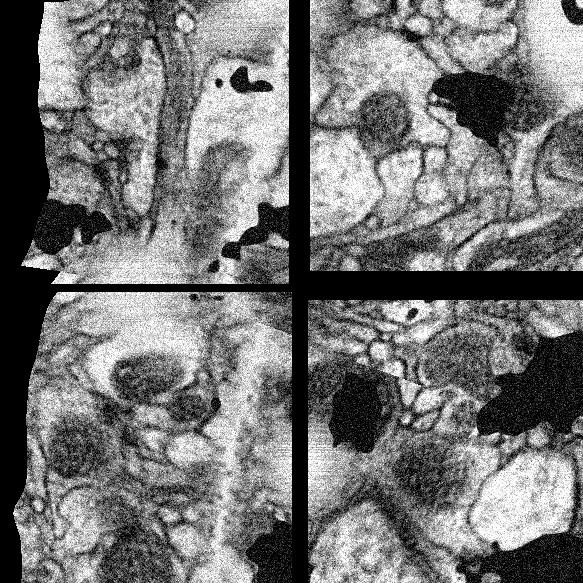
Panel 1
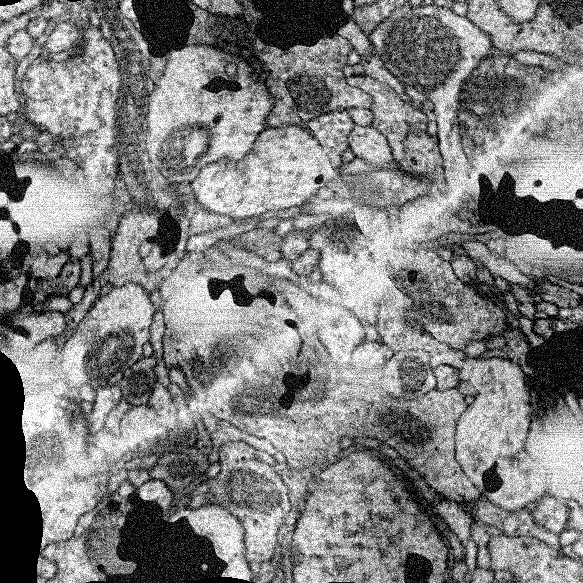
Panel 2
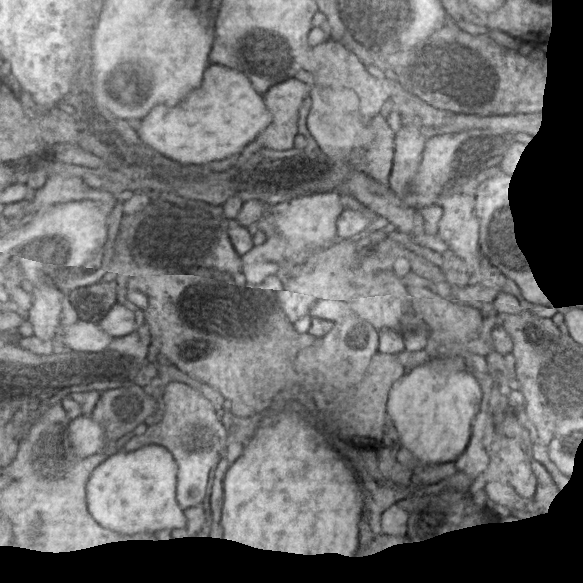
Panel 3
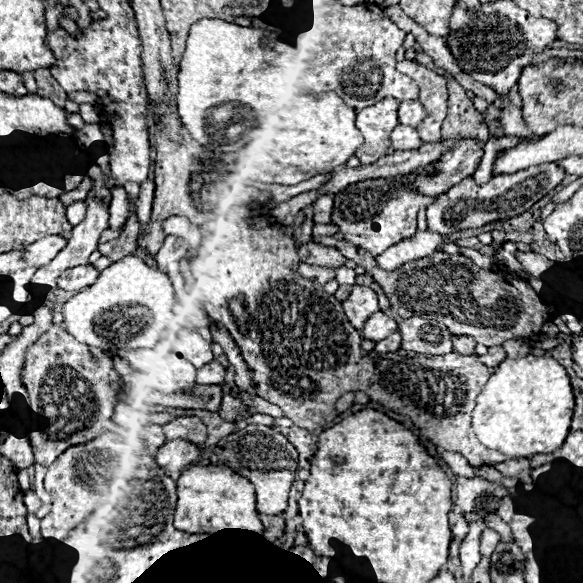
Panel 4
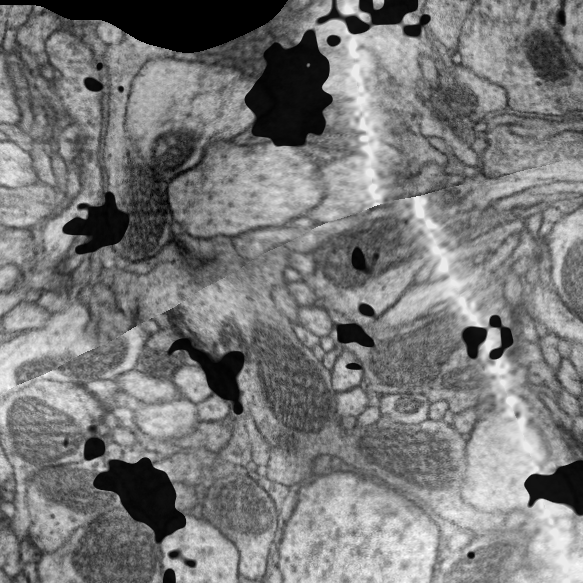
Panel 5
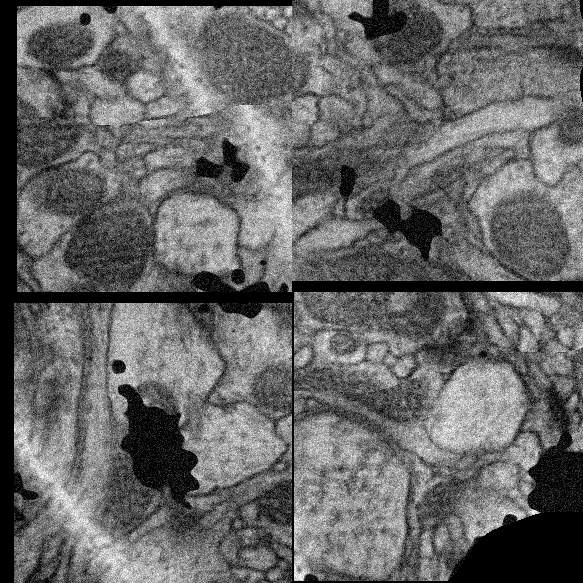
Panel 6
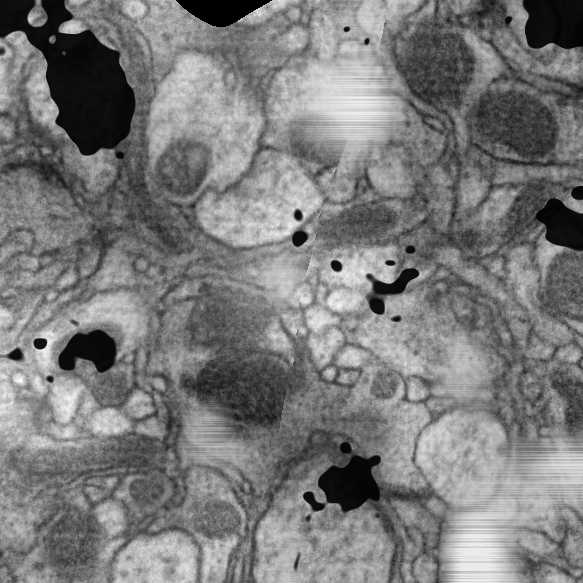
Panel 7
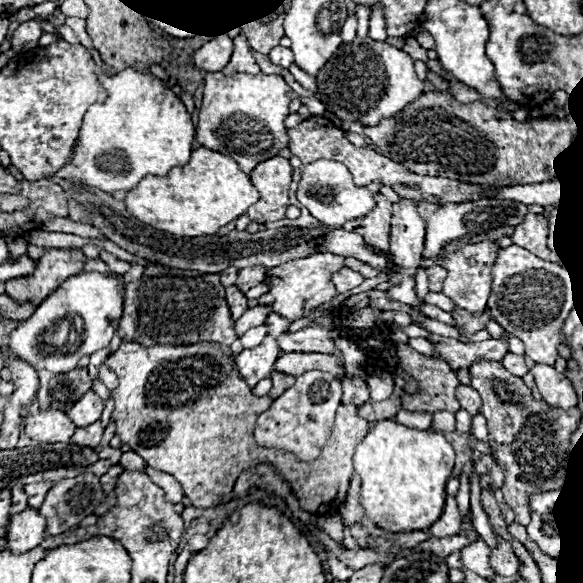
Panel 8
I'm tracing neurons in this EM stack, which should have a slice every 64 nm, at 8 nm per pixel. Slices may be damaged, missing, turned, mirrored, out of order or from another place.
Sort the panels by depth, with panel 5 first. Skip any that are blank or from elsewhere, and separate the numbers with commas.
5, 6, 4, 1, 2, 7, 3, 8

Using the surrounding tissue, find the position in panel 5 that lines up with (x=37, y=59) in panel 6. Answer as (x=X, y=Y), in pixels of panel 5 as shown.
(x=63, y=372)

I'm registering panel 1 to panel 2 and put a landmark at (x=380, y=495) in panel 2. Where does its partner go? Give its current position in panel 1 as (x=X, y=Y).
(x=369, y=549)

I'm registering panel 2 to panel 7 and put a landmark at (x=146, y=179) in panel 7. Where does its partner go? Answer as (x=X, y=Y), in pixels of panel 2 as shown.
(x=145, y=165)

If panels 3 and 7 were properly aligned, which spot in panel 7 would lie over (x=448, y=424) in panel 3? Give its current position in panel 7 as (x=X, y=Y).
(x=476, y=471)

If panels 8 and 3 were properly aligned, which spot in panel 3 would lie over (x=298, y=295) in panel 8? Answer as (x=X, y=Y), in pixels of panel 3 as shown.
(x=302, y=238)

